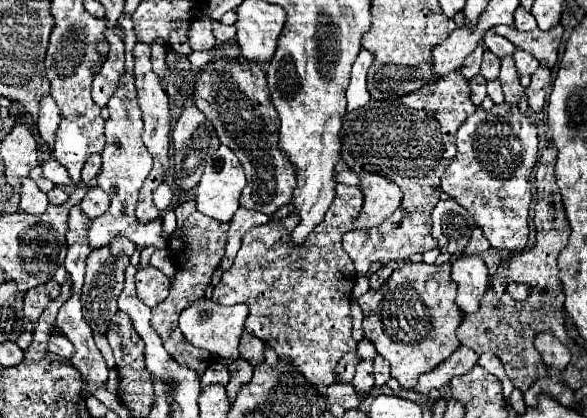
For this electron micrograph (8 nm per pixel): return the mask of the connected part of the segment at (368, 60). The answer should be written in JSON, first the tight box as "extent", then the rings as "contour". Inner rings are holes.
{"extent":[346,49,372,111],"contour":[[[362,49],[358,59],[352,65],[352,79],[350,79],[350,85],[346,89],[348,111],[356,111],[360,107],[368,105],[368,101],[370,101],[370,93],[366,89],[366,73],[368,73],[370,65],[372,65],[372,53]]]}

